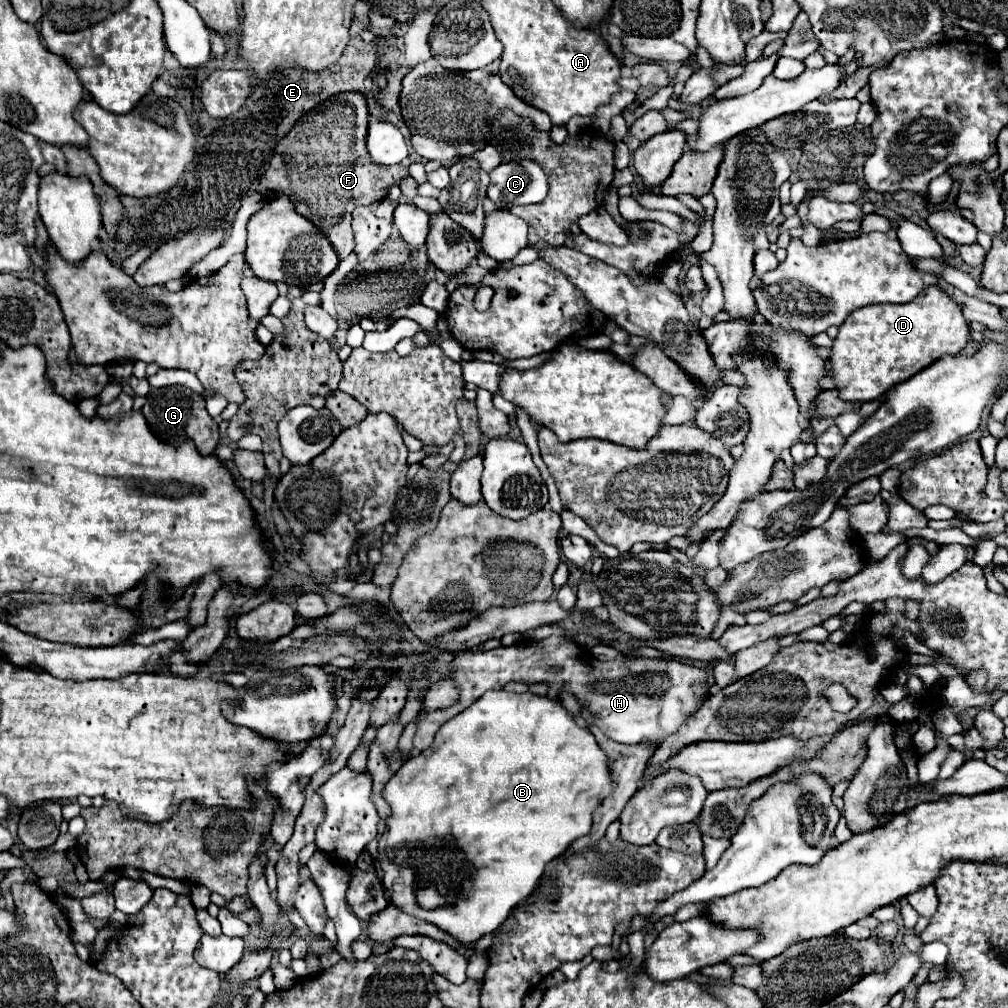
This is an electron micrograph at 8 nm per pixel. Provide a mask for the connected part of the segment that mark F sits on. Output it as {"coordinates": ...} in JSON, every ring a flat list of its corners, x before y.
{"coordinates":[[339,93,319,103,299,117,293,129,277,143,269,169,263,173,257,191,269,201,275,195,289,195,297,213,305,215,319,227,341,259,355,249,351,231,351,211,357,205,371,205,387,197,389,187,409,175,409,159,399,165,373,163,365,149,365,135,369,125,369,109,363,93]]}

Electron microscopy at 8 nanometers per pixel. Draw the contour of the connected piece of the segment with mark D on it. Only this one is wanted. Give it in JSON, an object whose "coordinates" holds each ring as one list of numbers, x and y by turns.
{"coordinates":[[929,287,921,291,913,301,901,305,869,305,853,311,849,319,839,327,829,351,831,377,835,389,843,401,873,401,881,399,893,385,907,381,915,373,933,365,943,355,959,355,969,341,969,327,961,313,961,307,951,301,939,287]]}

